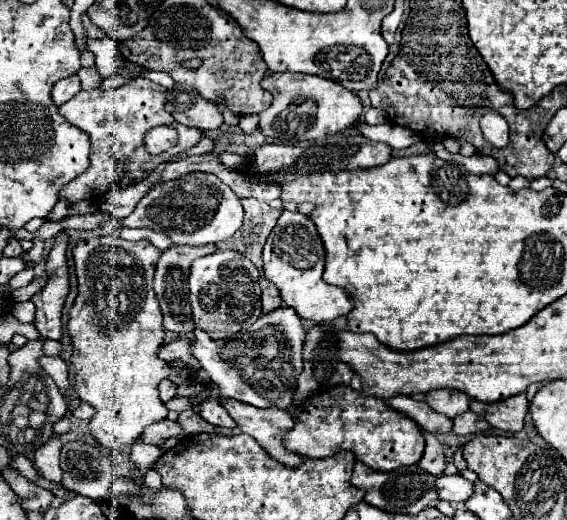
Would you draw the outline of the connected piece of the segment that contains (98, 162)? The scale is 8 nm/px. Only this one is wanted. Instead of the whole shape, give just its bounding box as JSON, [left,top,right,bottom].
[60,78,204,204]

